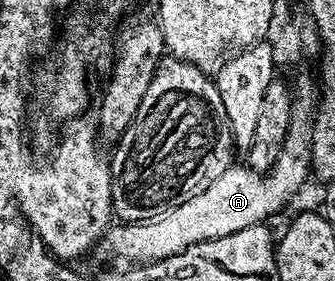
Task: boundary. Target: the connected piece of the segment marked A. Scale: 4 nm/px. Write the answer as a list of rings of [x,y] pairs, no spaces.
[[[294,118],[286,134],[282,154],[278,154],[278,160],[269,172],[256,172],[247,166],[228,168],[219,178],[214,178],[214,182],[210,182],[202,194],[194,194],[190,202],[171,205],[149,220],[120,222],[109,227],[102,237],[102,244],[114,255],[121,256],[124,262],[137,265],[165,260],[198,242],[226,238],[226,234],[246,230],[246,226],[265,223],[269,219],[267,216],[282,211],[284,203],[303,186],[304,179],[310,176],[311,167],[312,120]]]

